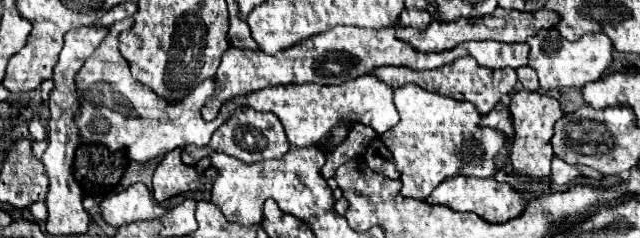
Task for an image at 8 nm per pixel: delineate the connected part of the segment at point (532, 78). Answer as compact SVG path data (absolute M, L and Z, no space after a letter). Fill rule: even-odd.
M521 67L521 69L517 69L517 77L519 77L519 81L521 81L521 85L523 85L525 89L535 91L535 89L539 87L537 73L535 73L531 67Z

